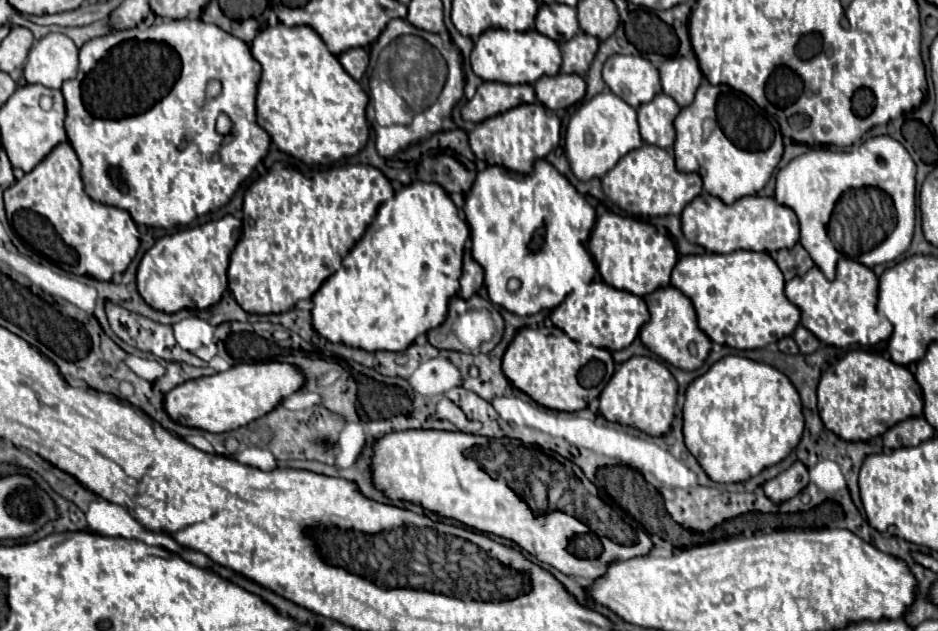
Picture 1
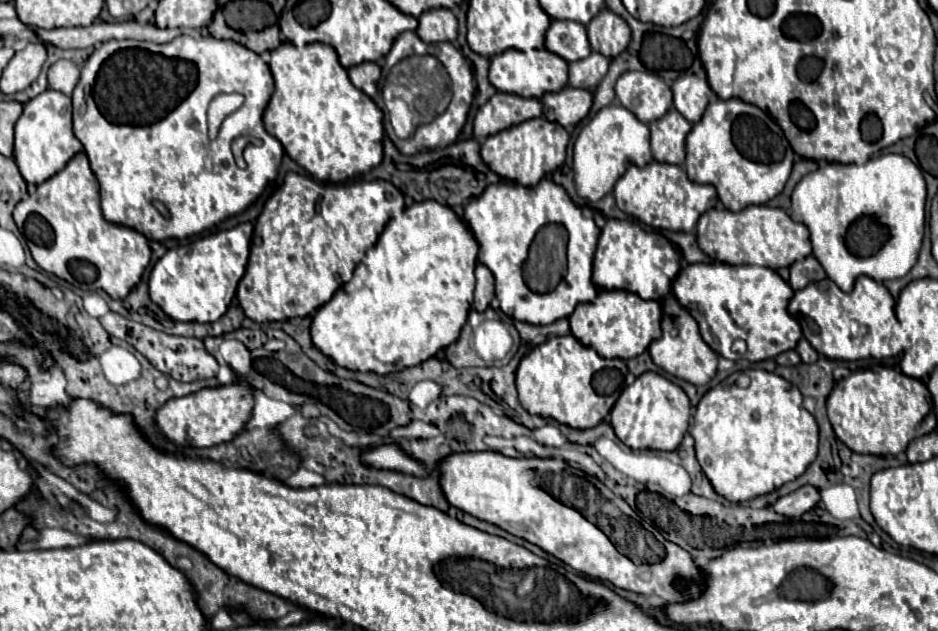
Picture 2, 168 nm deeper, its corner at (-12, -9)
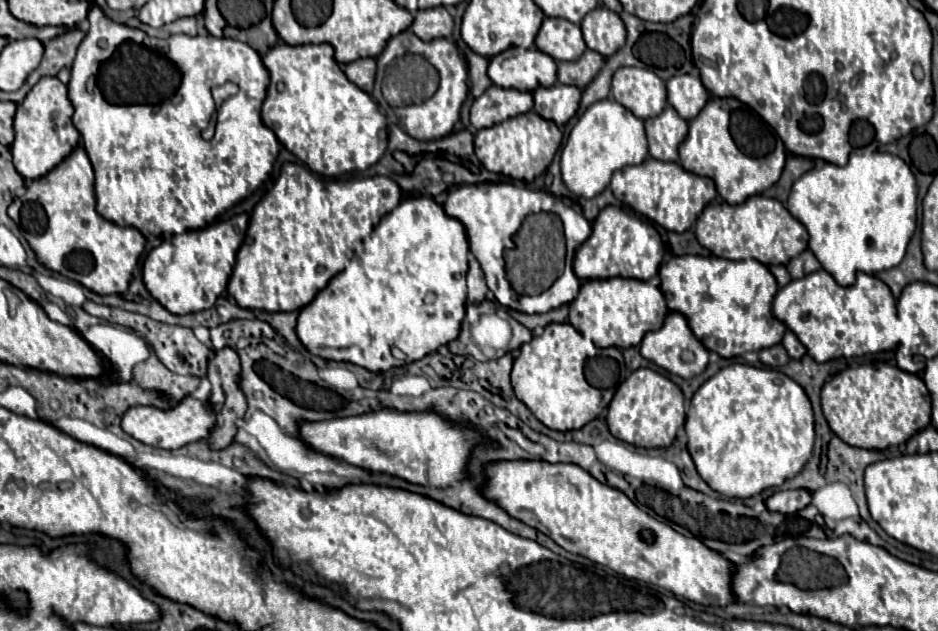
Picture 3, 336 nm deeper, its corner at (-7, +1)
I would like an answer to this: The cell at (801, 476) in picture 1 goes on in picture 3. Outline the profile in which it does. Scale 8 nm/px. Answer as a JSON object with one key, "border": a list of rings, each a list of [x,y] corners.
{"border":[[[781,490],[769,496],[767,508],[773,512],[781,512],[781,514],[793,514],[805,508],[809,502],[811,502],[809,490]]]}

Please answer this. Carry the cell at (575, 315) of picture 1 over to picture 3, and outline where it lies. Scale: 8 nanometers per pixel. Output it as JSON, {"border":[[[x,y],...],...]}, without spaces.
{"border":[[[607,278],[583,282],[579,296],[569,304],[571,326],[589,336],[599,348],[631,348],[637,346],[651,330],[659,330],[667,314],[665,296],[651,282],[631,278]]]}

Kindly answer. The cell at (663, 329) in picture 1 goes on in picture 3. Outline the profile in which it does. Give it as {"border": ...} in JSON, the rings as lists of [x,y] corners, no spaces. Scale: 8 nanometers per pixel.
{"border":[[[669,312],[659,330],[645,334],[645,338],[641,342],[641,354],[643,354],[643,358],[655,362],[657,366],[661,366],[667,372],[677,374],[685,380],[701,374],[709,362],[709,350],[705,350],[705,346],[701,346],[701,342],[697,342],[697,338],[693,338],[689,324],[677,312]]]}

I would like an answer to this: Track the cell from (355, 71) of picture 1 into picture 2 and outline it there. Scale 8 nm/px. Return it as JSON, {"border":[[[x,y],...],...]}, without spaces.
{"border":[[[366,62],[366,64],[358,64],[354,68],[348,70],[348,76],[352,80],[352,84],[356,88],[360,88],[364,94],[368,94],[370,98],[376,96],[376,84],[380,80],[380,66],[374,62]]]}

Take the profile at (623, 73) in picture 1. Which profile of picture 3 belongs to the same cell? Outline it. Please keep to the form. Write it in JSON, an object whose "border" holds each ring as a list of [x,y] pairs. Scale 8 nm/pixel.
{"border":[[[625,66],[613,74],[613,98],[637,118],[653,118],[667,106],[665,82],[645,68]]]}

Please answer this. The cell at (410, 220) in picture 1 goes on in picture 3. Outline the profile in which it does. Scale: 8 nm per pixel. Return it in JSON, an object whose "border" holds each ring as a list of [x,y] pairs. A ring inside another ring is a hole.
{"border":[[[419,196],[419,198],[405,198],[383,222],[381,228],[375,228],[371,238],[365,240],[365,250],[363,254],[353,260],[341,274],[337,274],[329,286],[325,286],[325,290],[321,290],[317,294],[317,298],[305,306],[301,312],[299,312],[299,318],[297,318],[297,336],[299,340],[303,342],[303,346],[311,352],[311,354],[317,354],[325,360],[335,360],[335,362],[351,362],[351,364],[357,364],[357,366],[363,366],[371,372],[385,372],[389,368],[397,368],[397,366],[403,366],[403,364],[409,364],[409,362],[415,362],[431,352],[435,352],[439,346],[451,342],[457,338],[459,334],[459,328],[461,328],[461,320],[465,316],[465,300],[467,300],[467,284],[465,284],[465,276],[468,271],[468,254],[470,252],[467,236],[465,236],[465,228],[461,226],[461,222],[457,222],[457,218],[449,218],[445,214],[445,210],[433,200],[433,198],[425,198],[425,196]],[[397,346],[401,352],[403,352],[403,358],[395,358],[391,354],[391,348]]]}

